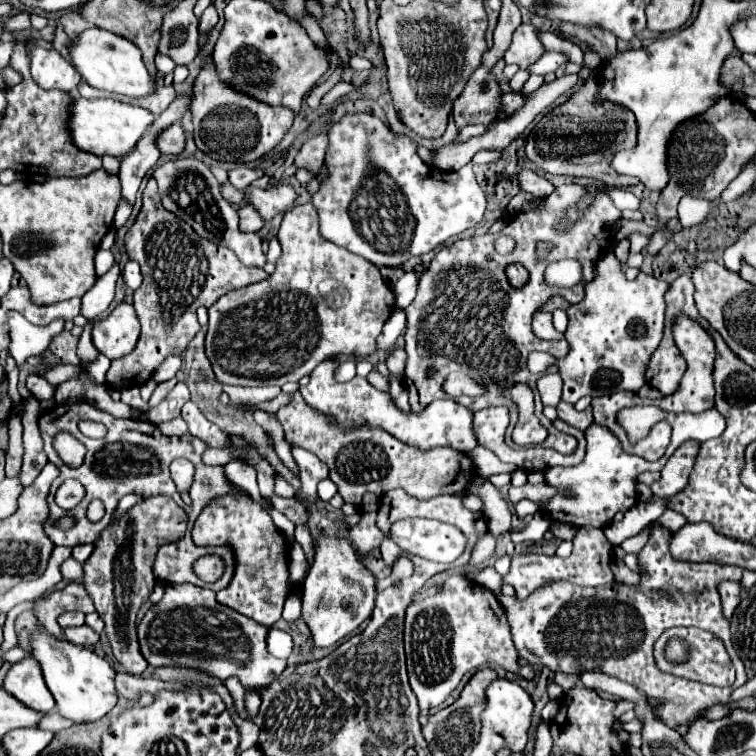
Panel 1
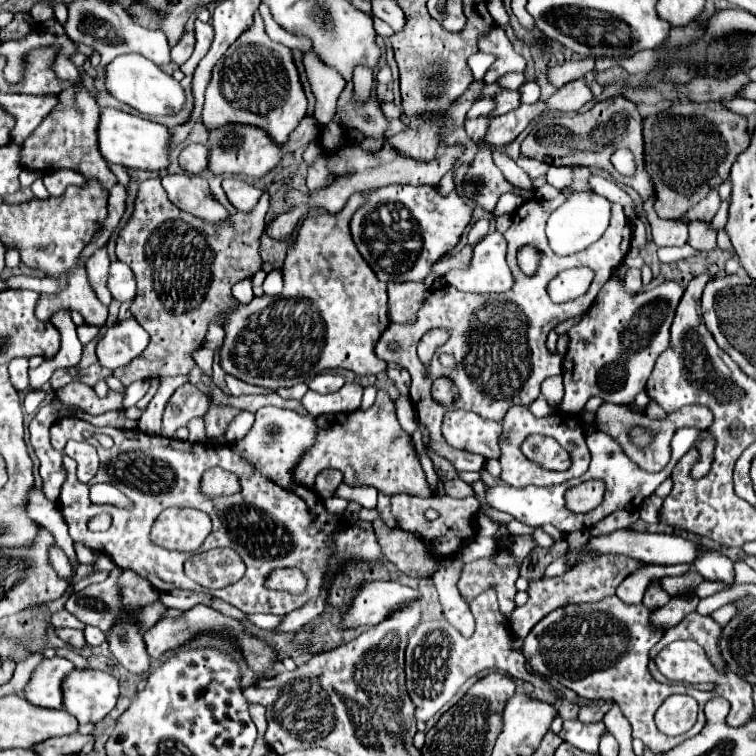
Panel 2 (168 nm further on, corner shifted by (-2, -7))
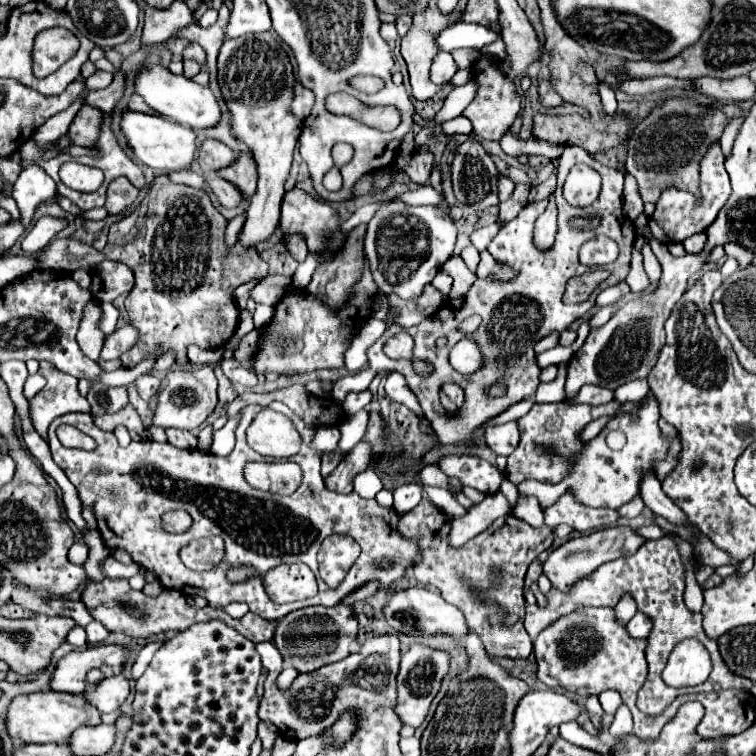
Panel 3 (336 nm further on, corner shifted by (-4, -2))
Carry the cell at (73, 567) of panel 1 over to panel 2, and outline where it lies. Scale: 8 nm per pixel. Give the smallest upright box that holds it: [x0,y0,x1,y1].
[27,487,77,565]

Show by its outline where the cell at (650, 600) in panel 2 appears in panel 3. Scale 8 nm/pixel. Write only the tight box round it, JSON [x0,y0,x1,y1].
[525,536,753,716]

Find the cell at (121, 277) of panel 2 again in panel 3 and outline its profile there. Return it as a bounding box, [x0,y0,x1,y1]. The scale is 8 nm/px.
[89,260,133,302]

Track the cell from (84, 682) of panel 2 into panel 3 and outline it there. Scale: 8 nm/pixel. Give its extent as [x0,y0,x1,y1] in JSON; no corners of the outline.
[85,674,131,712]

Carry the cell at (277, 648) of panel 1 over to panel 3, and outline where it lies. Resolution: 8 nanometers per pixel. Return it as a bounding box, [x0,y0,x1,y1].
[277,666,297,692]

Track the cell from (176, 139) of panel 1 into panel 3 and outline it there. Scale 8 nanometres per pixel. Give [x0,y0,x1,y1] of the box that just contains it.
[199,138,237,172]

